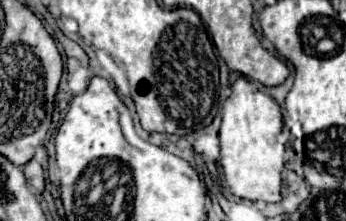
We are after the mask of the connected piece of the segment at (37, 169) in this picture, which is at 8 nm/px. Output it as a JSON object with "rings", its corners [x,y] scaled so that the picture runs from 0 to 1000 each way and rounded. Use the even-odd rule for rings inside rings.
{"rings":[[[81,729],[69,756],[64,756],[64,774],[69,774],[69,792],[75,792],[75,819],[81,819],[81,837],[92,846],[92,855],[104,855],[110,873],[121,873],[127,864],[127,765],[116,756],[116,738],[110,729]]]}

